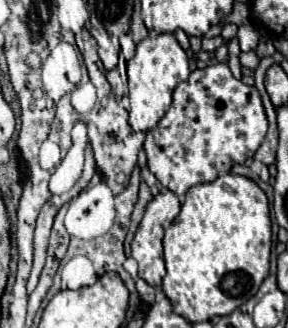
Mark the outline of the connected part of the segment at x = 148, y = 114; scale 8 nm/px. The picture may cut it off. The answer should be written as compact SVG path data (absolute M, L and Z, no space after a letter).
M151 33L137 45L137 53L127 61L128 98L131 101L129 109L129 125L133 131L149 131L153 129L165 111L171 105L171 93L179 81L189 77L189 61L185 51L179 47L173 33Z

